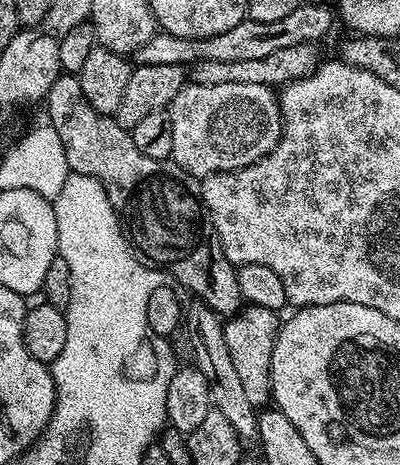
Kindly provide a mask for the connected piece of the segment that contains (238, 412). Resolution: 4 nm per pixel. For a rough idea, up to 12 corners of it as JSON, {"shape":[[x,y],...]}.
{"shape":[[204,302],[184,331],[213,410],[258,447],[258,411],[228,357],[224,319]]}

